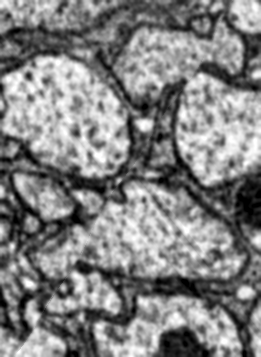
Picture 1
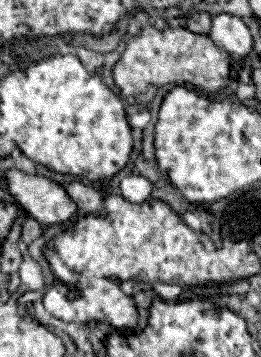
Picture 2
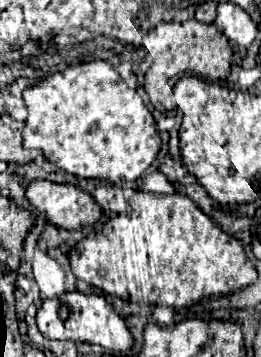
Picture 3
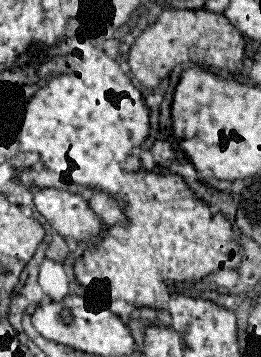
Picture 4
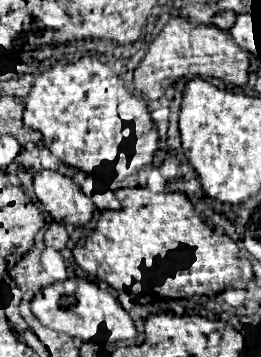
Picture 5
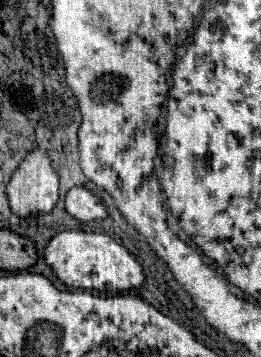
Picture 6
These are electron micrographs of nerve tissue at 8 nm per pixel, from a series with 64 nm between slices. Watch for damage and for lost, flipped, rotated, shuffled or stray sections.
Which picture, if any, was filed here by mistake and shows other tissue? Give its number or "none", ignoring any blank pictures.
6

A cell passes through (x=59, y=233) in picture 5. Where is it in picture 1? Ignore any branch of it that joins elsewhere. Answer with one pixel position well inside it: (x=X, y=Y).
(x=32, y=226)

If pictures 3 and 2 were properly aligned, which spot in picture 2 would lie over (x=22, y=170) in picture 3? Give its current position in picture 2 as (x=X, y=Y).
(x=2, y=165)

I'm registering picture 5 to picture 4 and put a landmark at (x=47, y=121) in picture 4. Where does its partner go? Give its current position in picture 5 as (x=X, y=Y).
(x=46, y=101)

